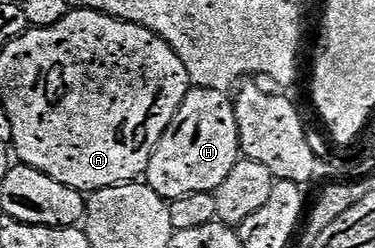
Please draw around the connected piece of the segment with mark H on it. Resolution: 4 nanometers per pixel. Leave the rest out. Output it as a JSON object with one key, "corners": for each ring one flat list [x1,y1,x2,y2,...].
{"corners":[[193,86,182,101,178,113,172,124,166,129,162,141,156,146,155,153,148,163,146,182,162,198,169,201,178,197,190,197,190,193,215,192,230,177,234,165,240,162,240,130,236,120,236,105,231,98,222,91]]}

